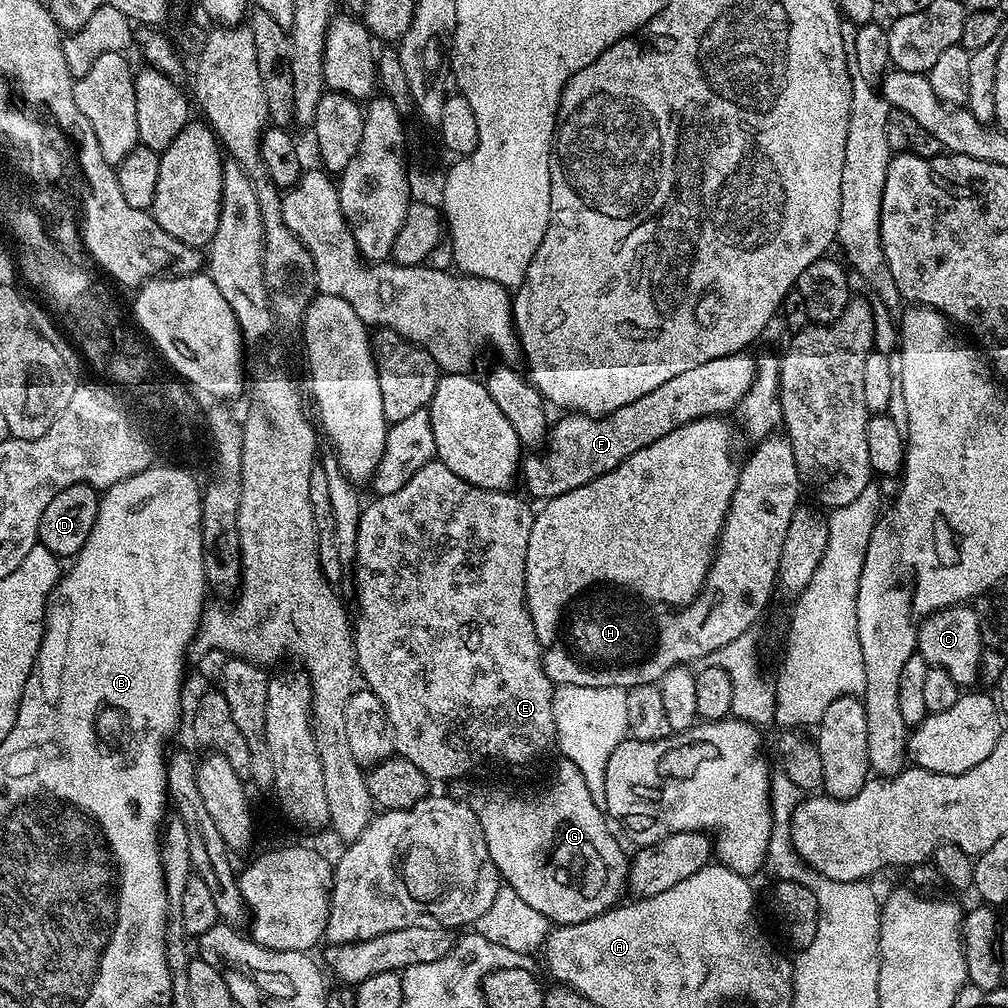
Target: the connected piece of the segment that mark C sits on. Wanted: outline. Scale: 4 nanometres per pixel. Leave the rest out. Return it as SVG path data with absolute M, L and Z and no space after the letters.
M975 607L944 608L926 617L920 624L916 647L929 666L946 670L956 684L972 686L975 685L972 683L980 680L980 659L986 649L980 629L980 615L976 613Z

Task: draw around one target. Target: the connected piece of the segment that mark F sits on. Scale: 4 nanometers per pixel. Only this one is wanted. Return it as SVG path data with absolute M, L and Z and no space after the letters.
M751 351L726 354L722 358L713 358L711 362L702 362L702 366L694 366L694 370L685 370L670 378L670 382L662 382L658 390L650 390L650 394L642 394L642 398L634 398L626 406L618 406L608 416L581 416L564 414L560 421L551 425L546 443L542 450L535 454L525 455L522 460L522 484L528 487L529 497L537 496L540 502L552 500L558 494L566 494L610 470L614 470L630 454L638 454L642 446L650 446L650 442L658 442L658 438L666 438L670 430L678 430L678 426L686 426L686 422L694 422L707 416L724 416L728 411L739 409L742 398L750 390L756 377L756 356Z

